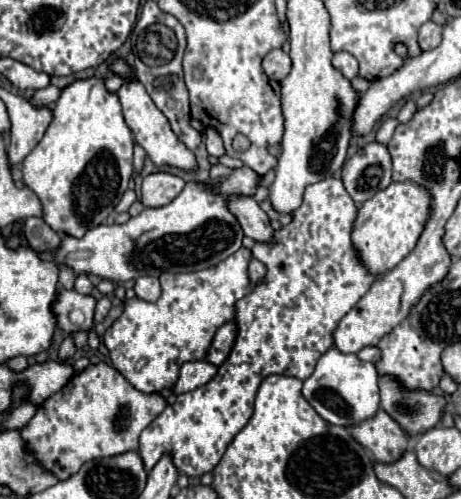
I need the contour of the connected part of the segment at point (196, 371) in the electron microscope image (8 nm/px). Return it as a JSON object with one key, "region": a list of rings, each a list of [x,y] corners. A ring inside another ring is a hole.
{"region":[[[187,361],[181,365],[179,379],[175,383],[175,393],[187,393],[191,389],[197,389],[199,385],[205,385],[215,375],[215,365],[207,361]]]}

